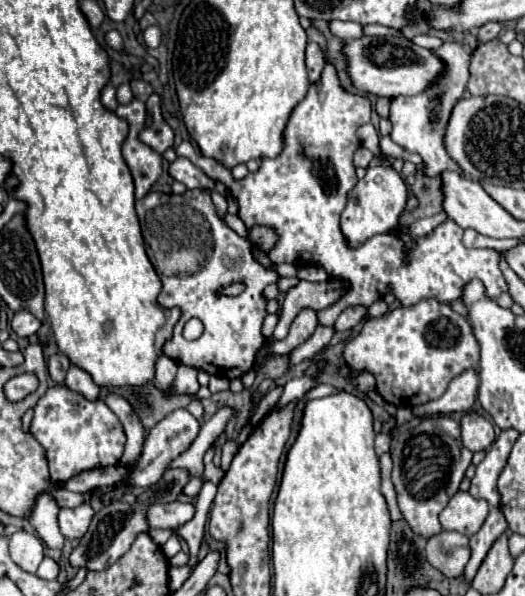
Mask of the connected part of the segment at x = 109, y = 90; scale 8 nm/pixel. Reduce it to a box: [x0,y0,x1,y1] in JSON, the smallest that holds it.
[101,85,117,111]

